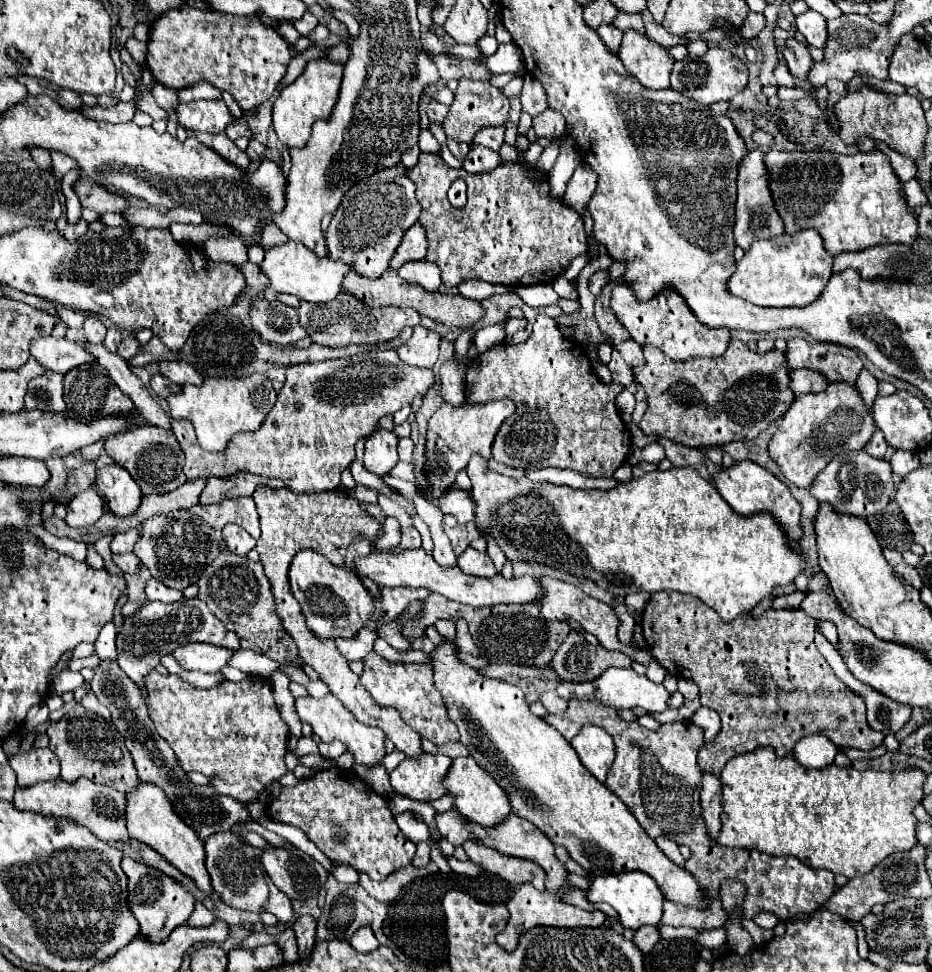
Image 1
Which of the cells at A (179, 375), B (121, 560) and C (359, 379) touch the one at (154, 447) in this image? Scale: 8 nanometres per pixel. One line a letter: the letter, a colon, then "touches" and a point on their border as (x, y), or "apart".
A: apart
B: apart
C: touches (182, 453)

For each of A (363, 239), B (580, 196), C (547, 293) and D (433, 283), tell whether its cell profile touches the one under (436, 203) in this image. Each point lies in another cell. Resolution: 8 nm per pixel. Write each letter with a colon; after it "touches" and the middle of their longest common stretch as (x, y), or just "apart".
A: touches (415, 194)
B: touches (572, 209)
C: touches (532, 284)
D: touches (437, 266)

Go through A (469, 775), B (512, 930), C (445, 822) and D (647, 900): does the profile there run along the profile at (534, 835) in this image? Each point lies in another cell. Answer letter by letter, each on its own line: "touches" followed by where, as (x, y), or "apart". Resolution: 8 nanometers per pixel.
A: touches (491, 827)
B: touches (566, 902)
C: touches (474, 833)
D: touches (588, 898)

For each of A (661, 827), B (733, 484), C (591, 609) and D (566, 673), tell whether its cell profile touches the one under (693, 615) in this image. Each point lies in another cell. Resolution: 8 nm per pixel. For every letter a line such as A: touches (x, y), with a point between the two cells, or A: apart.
A: touches (696, 760)
B: apart
C: touches (650, 653)
D: apart

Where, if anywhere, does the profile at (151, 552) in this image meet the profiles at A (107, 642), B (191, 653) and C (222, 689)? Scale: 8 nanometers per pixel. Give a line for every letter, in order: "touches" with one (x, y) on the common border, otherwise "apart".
A: apart
B: apart
C: apart

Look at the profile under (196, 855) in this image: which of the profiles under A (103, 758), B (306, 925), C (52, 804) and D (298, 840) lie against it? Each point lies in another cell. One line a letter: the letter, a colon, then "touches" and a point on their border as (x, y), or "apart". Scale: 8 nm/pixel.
A: touches (134, 788)
B: apart
C: touches (125, 818)
D: apart

